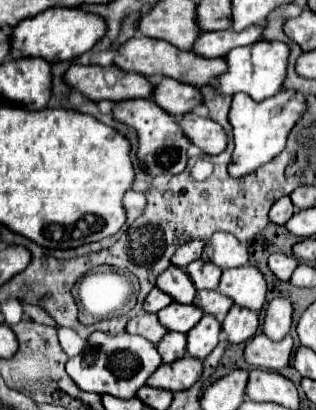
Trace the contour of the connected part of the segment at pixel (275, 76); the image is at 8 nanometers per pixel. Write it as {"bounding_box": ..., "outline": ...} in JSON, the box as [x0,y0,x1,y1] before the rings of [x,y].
{"bounding_box":[210,41,288,101],"outline":[[[256,41],[248,47],[238,47],[232,49],[226,57],[224,57],[228,69],[218,75],[216,79],[210,81],[210,85],[214,87],[214,91],[218,95],[236,95],[236,93],[246,93],[250,95],[254,101],[262,101],[268,99],[272,95],[276,95],[280,91],[282,79],[286,77],[286,63],[288,63],[288,45],[280,43],[280,41]]]}

